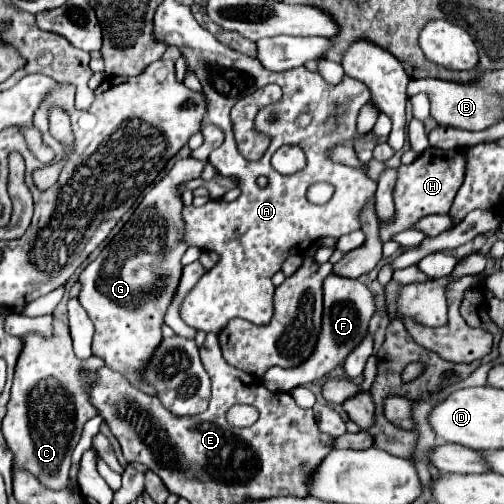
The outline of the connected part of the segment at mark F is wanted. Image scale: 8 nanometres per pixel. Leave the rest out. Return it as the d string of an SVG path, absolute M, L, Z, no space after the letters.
M335 274L327 276L323 282L323 322L321 322L319 340L311 356L287 370L281 366L269 368L263 376L263 386L271 392L289 392L301 384L325 378L331 370L343 366L345 358L363 342L373 314L375 314L375 296L363 282L339 278Z

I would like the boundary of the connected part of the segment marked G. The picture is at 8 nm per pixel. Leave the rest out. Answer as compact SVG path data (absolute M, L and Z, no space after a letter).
M195 158L177 160L171 172L145 194L133 216L109 246L103 248L79 276L79 282L83 284L79 302L95 326L91 344L93 354L103 358L107 368L119 372L131 386L149 396L157 396L157 390L143 380L143 372L163 340L163 316L177 292L183 274L181 256L187 250L185 220L181 216L183 202L175 188L185 180L199 178L205 164L205 160Z

